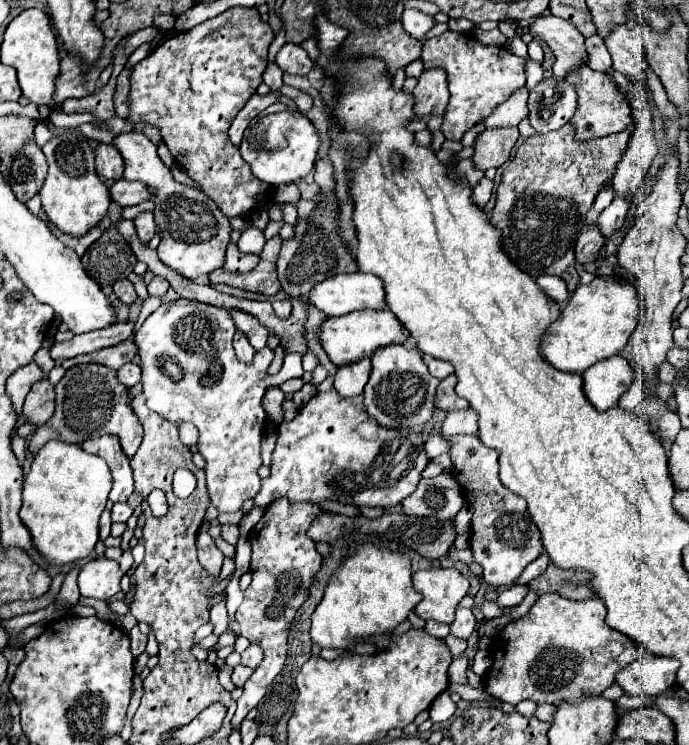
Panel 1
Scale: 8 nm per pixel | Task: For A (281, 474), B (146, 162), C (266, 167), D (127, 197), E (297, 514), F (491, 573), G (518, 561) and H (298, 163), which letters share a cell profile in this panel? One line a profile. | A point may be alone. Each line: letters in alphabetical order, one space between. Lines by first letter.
A
B
C H
D
E
F G

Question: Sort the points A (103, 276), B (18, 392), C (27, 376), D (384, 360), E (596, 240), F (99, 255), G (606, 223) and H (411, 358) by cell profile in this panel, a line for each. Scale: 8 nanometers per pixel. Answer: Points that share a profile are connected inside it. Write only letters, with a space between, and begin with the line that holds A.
A F
B C
D H
E
G

